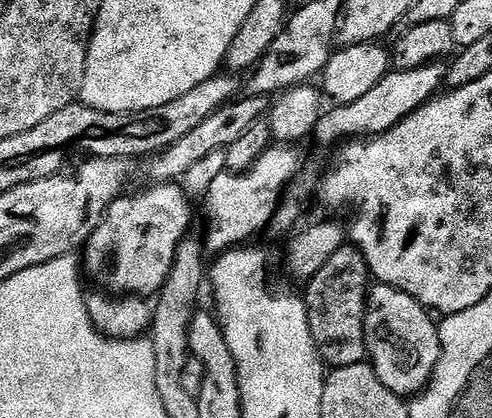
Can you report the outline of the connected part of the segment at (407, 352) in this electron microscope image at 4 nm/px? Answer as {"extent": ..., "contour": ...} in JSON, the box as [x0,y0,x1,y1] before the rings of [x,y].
{"extent":[364,285,441,397],"contour":[[[375,285],[367,296],[366,321],[364,331],[367,339],[369,362],[374,367],[377,377],[381,377],[381,385],[400,397],[415,397],[427,390],[427,385],[435,375],[441,357],[441,341],[439,329],[432,312],[421,306],[409,293],[398,291],[396,287]]]}

